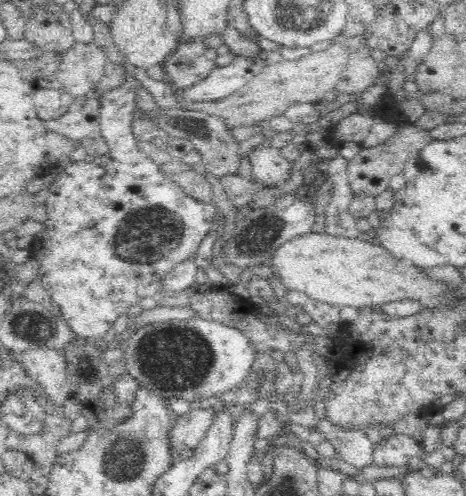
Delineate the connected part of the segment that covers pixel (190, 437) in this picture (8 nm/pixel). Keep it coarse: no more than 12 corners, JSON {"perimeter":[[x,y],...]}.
{"perimeter":[[221,407],[175,416],[169,431],[174,461],[183,449],[195,448]]}

